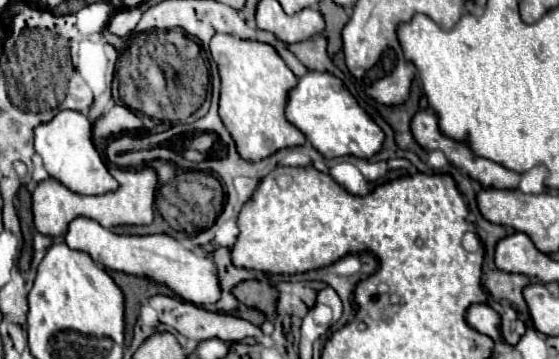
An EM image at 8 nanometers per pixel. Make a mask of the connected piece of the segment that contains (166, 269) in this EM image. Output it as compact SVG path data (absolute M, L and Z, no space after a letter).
M78 216L68 224L64 234L64 242L80 252L90 254L96 262L102 262L110 270L120 270L134 276L144 276L156 280L158 284L166 284L172 288L180 298L204 306L216 302L220 298L220 284L216 276L216 268L210 258L200 256L192 250L180 246L168 234L150 234L150 236L124 236L114 234L112 230L100 226L98 222Z

